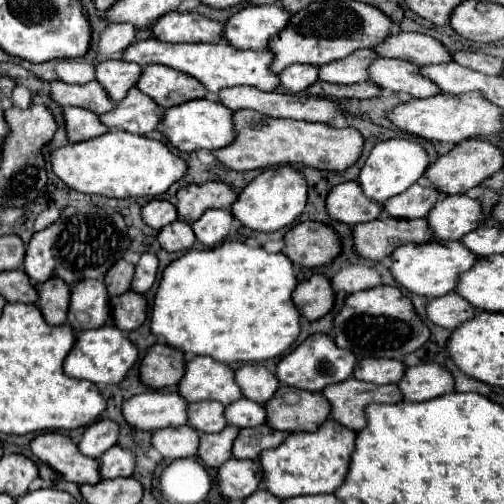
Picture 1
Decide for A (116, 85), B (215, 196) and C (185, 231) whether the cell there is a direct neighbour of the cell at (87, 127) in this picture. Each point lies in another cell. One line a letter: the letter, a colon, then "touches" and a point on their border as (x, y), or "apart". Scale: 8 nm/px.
A: apart
B: apart
C: apart

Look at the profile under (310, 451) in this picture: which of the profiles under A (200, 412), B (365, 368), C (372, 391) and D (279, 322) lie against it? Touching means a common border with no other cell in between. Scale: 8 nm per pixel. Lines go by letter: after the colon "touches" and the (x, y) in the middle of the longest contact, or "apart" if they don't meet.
A: apart
B: apart
C: touches (343, 425)
D: apart

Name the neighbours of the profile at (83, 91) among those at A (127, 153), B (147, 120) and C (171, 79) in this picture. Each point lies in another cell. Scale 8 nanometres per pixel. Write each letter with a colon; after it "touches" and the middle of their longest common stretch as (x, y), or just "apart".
A: apart
B: touches (108, 111)
C: apart

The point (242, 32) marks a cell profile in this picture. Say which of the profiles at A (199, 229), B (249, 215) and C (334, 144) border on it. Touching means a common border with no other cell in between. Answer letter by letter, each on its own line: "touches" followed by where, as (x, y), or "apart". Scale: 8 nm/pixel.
A: apart
B: apart
C: apart

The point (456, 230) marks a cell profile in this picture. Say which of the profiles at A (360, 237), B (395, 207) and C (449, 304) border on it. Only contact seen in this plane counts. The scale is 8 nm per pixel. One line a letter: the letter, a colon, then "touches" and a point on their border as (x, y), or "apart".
A: touches (430, 227)
B: touches (433, 206)
C: apart

